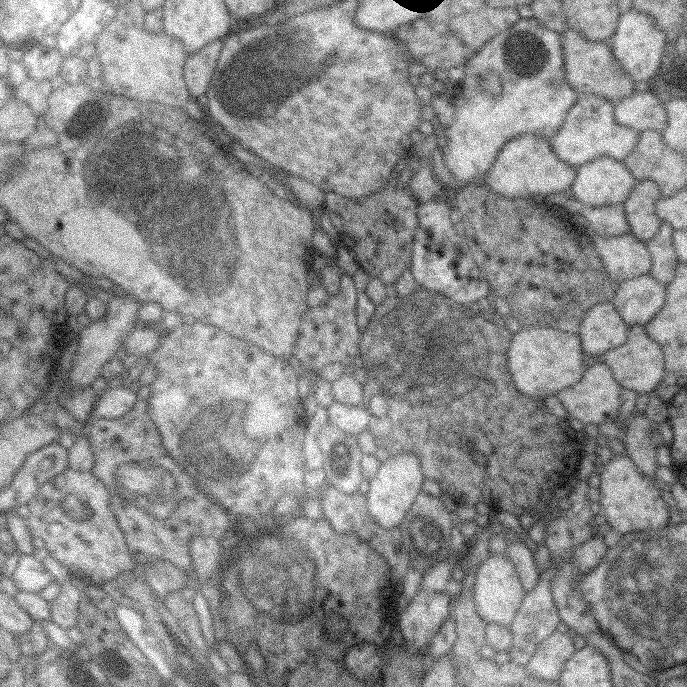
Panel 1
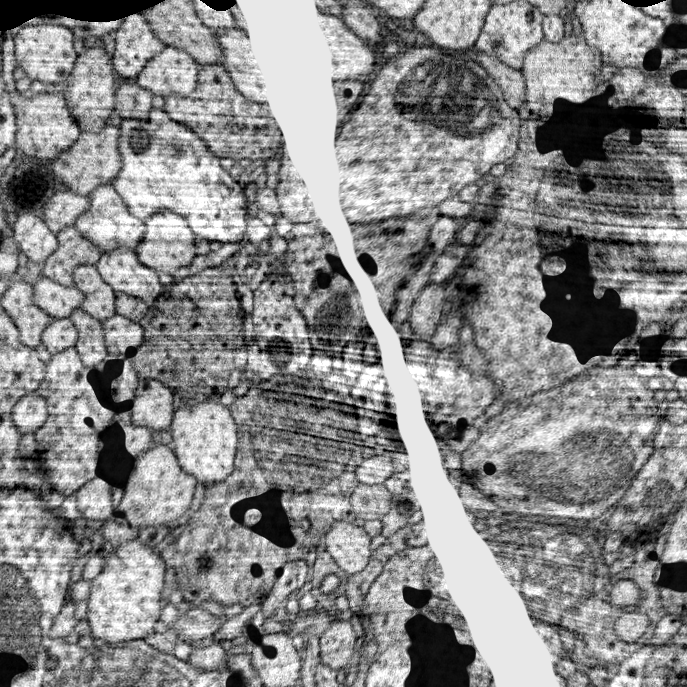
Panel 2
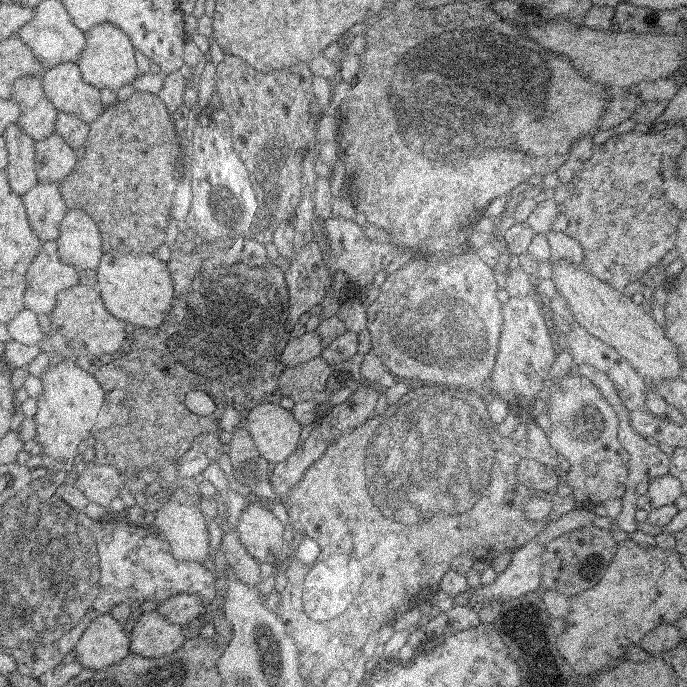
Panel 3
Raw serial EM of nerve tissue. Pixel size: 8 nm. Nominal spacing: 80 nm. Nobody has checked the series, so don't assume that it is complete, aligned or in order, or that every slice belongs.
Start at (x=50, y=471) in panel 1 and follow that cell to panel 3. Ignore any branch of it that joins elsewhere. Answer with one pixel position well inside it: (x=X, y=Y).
(x=685, y=398)

